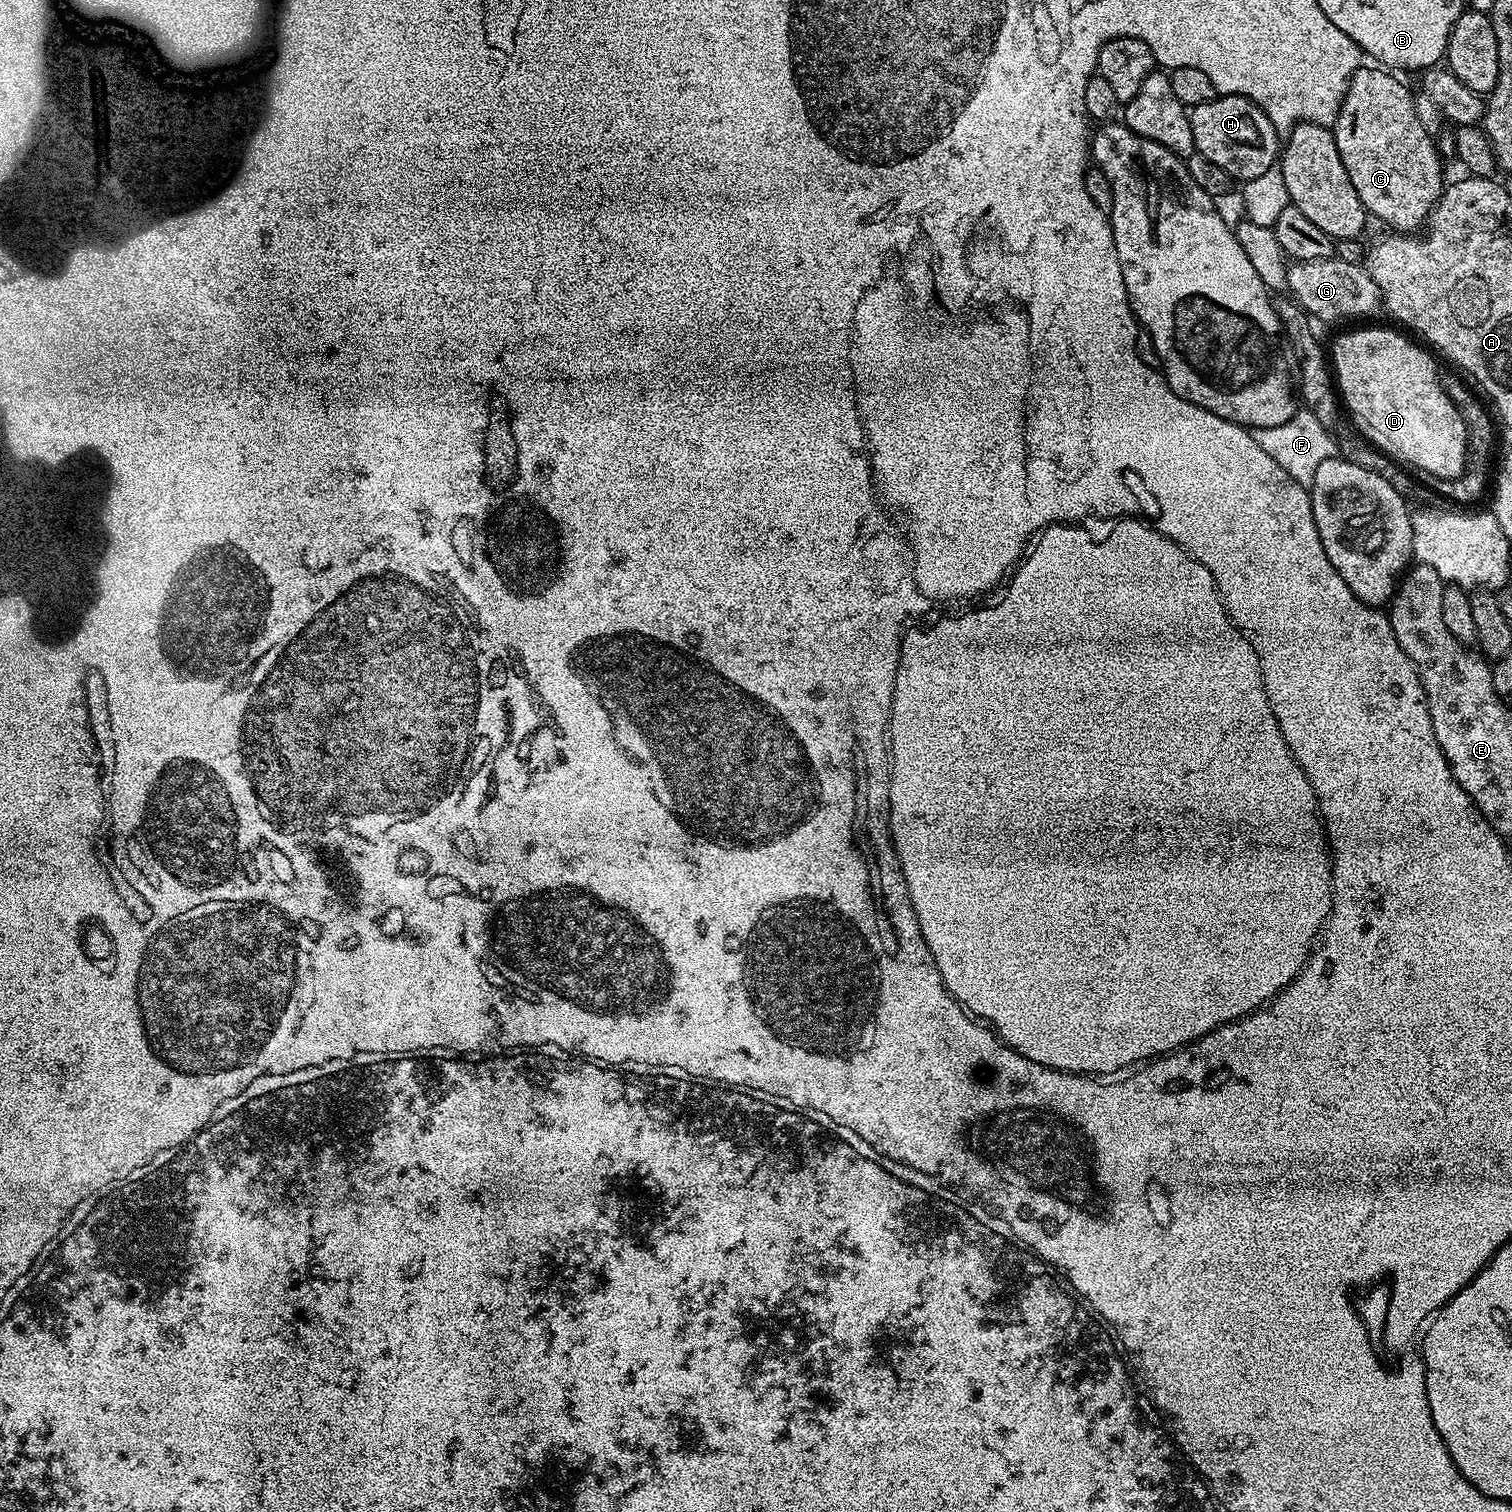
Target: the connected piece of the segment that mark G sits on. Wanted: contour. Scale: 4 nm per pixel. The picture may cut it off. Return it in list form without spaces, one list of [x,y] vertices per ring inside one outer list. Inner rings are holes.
[[[1337,258],[1295,261],[1288,270],[1287,289],[1292,299],[1317,321],[1356,320],[1382,308],[1380,287],[1373,282],[1367,270],[1359,264]]]

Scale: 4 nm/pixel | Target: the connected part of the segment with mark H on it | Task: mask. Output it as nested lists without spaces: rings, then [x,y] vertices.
[[[1217,95],[1210,102],[1202,102],[1198,107],[1191,109],[1190,130],[1194,130],[1194,146],[1197,152],[1201,152],[1214,166],[1222,166],[1222,170],[1230,173],[1233,181],[1243,182],[1253,180],[1262,174],[1266,174],[1271,168],[1277,167],[1278,157],[1282,152],[1282,136],[1270,118],[1264,113],[1264,109],[1258,107],[1252,100],[1245,96]]]

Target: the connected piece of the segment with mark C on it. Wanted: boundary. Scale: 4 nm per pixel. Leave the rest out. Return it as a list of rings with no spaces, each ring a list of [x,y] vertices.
[[[1380,66],[1372,67],[1376,68],[1357,68],[1348,83],[1334,125],[1338,154],[1342,154],[1342,166],[1346,166],[1346,174],[1350,174],[1350,182],[1354,182],[1354,190],[1358,190],[1358,198],[1362,198],[1365,212],[1375,219],[1377,216],[1397,233],[1412,234],[1425,227],[1433,208],[1440,202],[1440,193],[1446,187],[1446,179],[1440,173],[1440,156],[1432,141],[1435,140],[1433,133],[1428,132],[1426,126],[1418,122],[1418,114],[1414,114],[1413,89],[1408,89],[1396,77],[1399,75]]]

